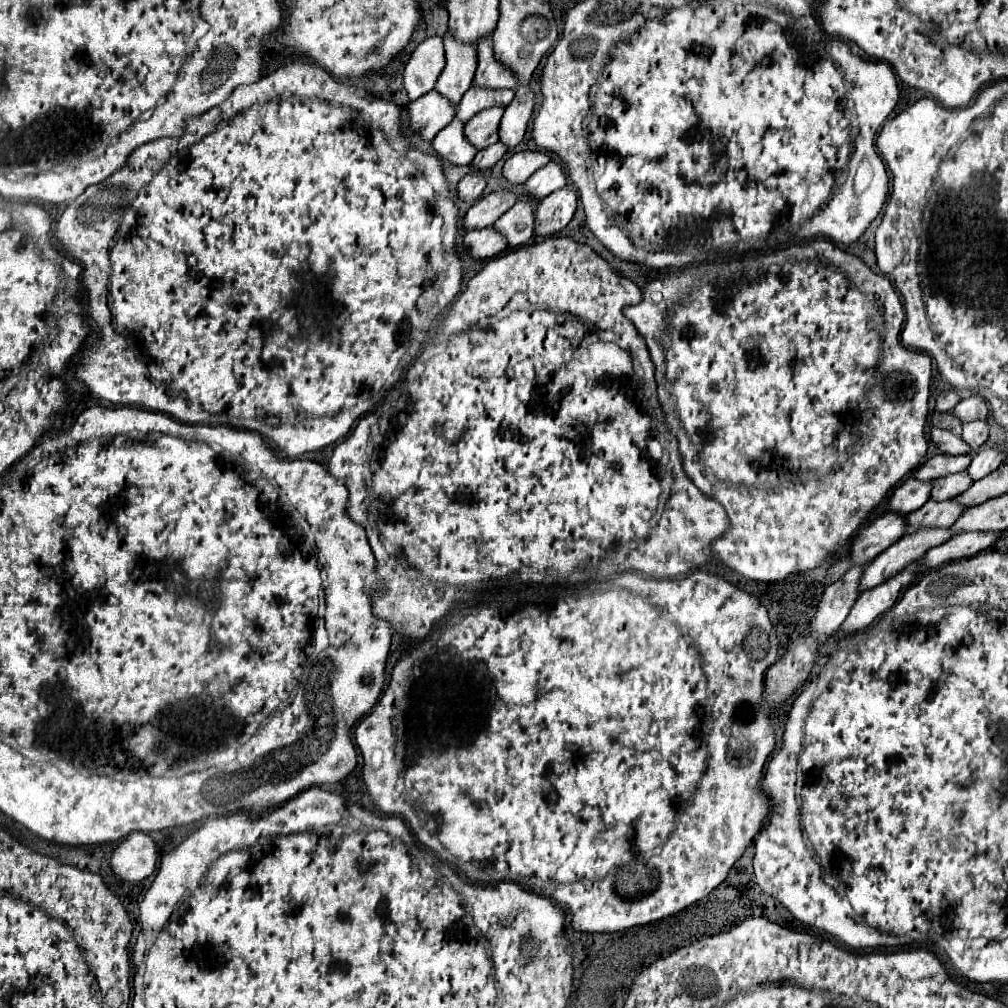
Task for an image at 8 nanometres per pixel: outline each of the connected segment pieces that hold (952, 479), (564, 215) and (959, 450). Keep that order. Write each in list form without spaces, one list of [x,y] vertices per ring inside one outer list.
[[[959,472],[959,474],[953,474],[953,476],[937,478],[937,480],[933,480],[933,488],[931,488],[929,500],[935,500],[935,502],[951,500],[951,498],[959,496],[961,492],[965,492],[965,488],[969,488],[971,482],[973,480],[969,480],[967,472]]]
[[[565,186],[553,194],[549,194],[547,198],[543,198],[539,202],[539,206],[535,208],[535,226],[533,232],[541,238],[551,236],[559,230],[563,230],[577,208],[577,192],[571,186]]]
[[[933,428],[929,432],[931,436],[931,442],[937,446],[937,450],[941,454],[951,454],[951,456],[959,456],[959,454],[967,454],[971,448],[955,434],[951,434],[949,430],[939,430],[939,428]]]

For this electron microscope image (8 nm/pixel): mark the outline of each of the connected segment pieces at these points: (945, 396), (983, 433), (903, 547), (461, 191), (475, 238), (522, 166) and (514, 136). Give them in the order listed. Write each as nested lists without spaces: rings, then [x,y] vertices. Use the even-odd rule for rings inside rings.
[[[945,390],[945,392],[941,392],[941,394],[937,396],[935,410],[937,410],[937,412],[951,412],[959,400],[961,400],[961,398],[959,398],[953,390]]]
[[[975,420],[975,422],[969,422],[963,426],[963,434],[961,438],[973,448],[977,450],[979,446],[983,446],[983,442],[987,440],[989,436],[989,428],[987,428],[987,422],[985,420]]]
[[[929,528],[925,532],[915,532],[913,536],[905,534],[897,544],[891,544],[885,552],[881,552],[861,574],[859,578],[859,592],[875,588],[895,574],[899,574],[909,564],[917,562],[929,548],[949,540],[953,532],[949,528]]]
[[[471,172],[471,174],[467,174],[461,182],[459,182],[459,186],[457,186],[457,196],[459,196],[459,200],[465,200],[465,202],[475,202],[481,194],[483,194],[483,190],[485,190],[485,178],[483,178],[483,174],[481,172]]]
[[[483,228],[467,232],[463,236],[463,250],[475,260],[485,260],[495,258],[497,254],[507,250],[507,244],[499,232],[493,232],[493,228]]]
[[[517,152],[511,158],[505,160],[503,166],[503,176],[507,182],[511,184],[525,184],[527,178],[531,178],[533,172],[537,172],[541,166],[545,166],[547,162],[551,162],[549,154],[543,152]]]
[[[519,86],[513,102],[505,108],[505,114],[499,124],[499,142],[511,152],[525,136],[527,122],[533,112],[533,90],[529,86]]]

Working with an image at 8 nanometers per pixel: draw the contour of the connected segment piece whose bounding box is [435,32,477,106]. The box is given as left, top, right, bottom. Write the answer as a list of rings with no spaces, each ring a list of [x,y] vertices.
[[[447,32],[445,56],[447,56],[447,66],[443,68],[435,84],[435,90],[457,106],[463,94],[469,90],[469,84],[473,82],[477,66],[477,48],[473,44],[461,44],[453,40],[451,34]]]

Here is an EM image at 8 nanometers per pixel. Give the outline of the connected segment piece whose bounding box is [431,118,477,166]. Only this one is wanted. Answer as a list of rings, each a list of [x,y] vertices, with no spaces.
[[[453,118],[431,142],[431,148],[437,152],[439,158],[457,164],[457,166],[465,166],[471,164],[473,156],[477,154],[477,150],[467,144],[465,136],[463,136],[463,124]]]

